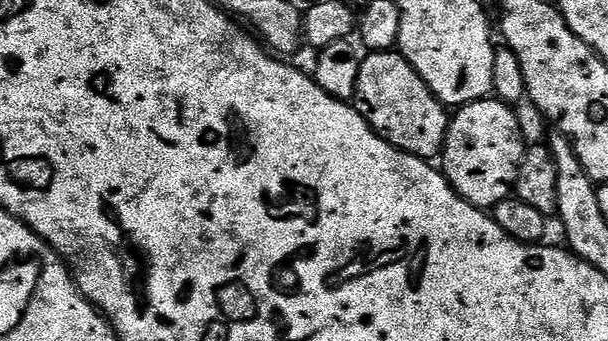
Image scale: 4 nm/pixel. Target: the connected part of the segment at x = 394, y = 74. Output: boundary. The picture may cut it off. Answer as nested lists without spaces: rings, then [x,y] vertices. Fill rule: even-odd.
[[[397,50],[372,51],[362,59],[360,73],[356,77],[356,89],[352,100],[353,106],[372,125],[372,129],[384,141],[396,145],[396,149],[407,151],[427,161],[434,161],[441,156],[442,148],[446,146],[446,131],[450,127],[451,116],[442,102],[430,92],[428,85],[416,73],[416,69]]]

